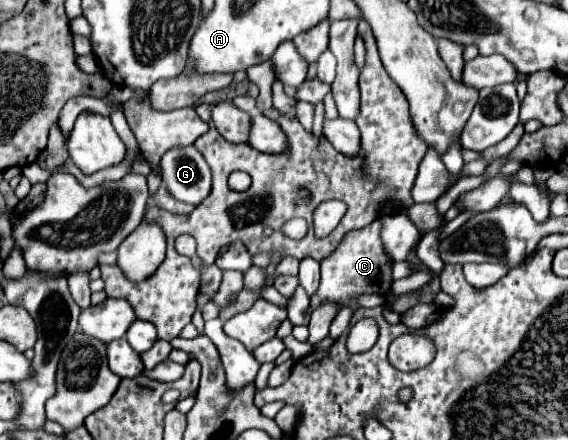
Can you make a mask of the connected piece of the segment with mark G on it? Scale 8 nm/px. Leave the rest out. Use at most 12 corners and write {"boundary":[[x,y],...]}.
{"boundary":[[194,145],[168,149],[160,161],[166,189],[198,205],[212,173]]}

